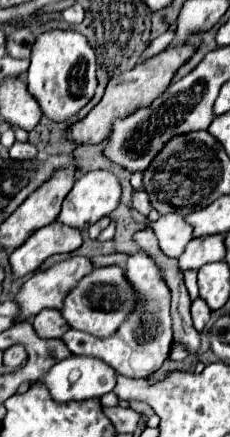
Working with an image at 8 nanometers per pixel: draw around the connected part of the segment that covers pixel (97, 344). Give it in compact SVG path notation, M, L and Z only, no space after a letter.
M144 252L132 254L124 268L126 268L126 278L132 282L132 286L140 294L140 304L138 304L136 312L132 314L132 318L126 320L118 328L118 332L114 336L108 336L108 338L96 338L96 336L84 334L80 330L68 330L62 336L62 340L72 350L72 354L96 356L96 358L104 360L108 366L112 366L114 370L118 370L124 376L146 378L154 370L158 370L162 366L162 362L168 358L168 354L170 354L170 346L172 346L170 290L164 284L156 262Z

